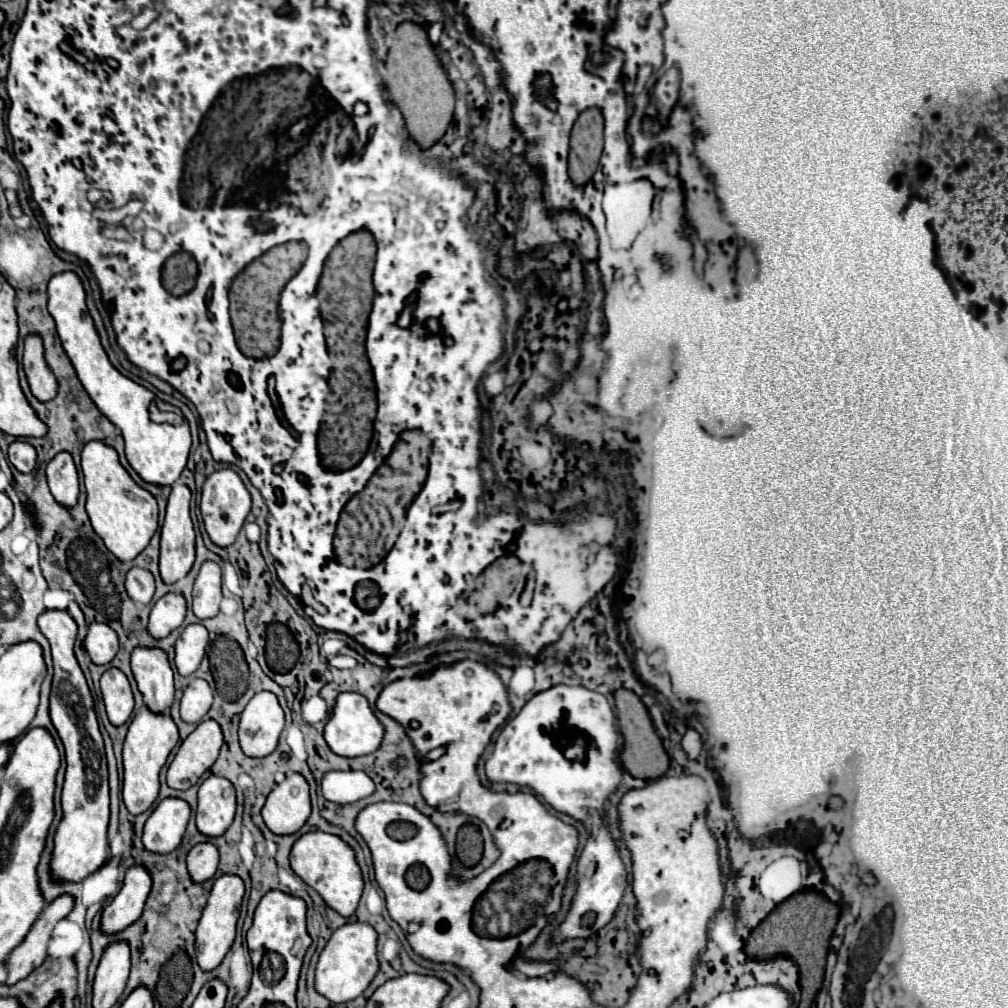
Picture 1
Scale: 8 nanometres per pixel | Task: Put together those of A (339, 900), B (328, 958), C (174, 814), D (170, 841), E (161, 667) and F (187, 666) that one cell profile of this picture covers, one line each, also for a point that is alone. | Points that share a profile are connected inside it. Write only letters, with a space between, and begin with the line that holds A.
A
B
C D
E
F

